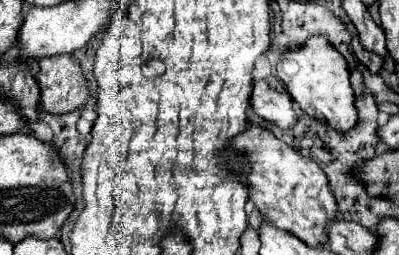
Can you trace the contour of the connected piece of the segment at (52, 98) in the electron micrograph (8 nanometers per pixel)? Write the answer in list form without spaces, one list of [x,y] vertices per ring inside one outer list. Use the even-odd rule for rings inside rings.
[[[53,56],[39,62],[35,68],[35,80],[39,82],[39,108],[49,114],[65,114],[85,106],[89,90],[81,76],[79,62],[71,56]]]

